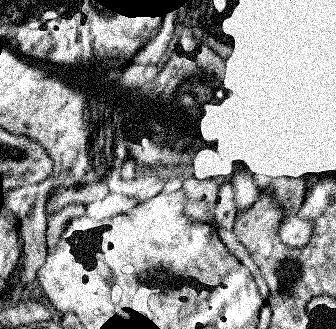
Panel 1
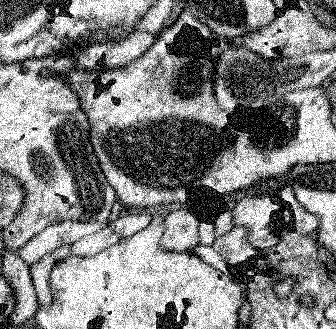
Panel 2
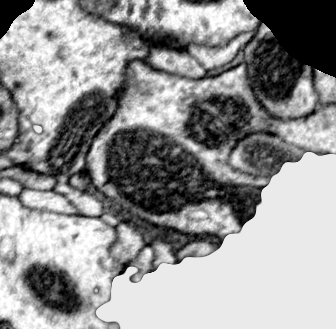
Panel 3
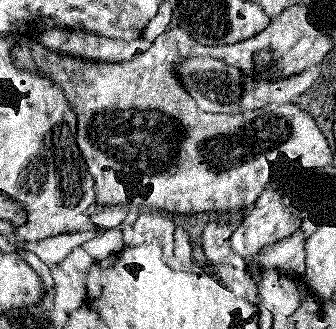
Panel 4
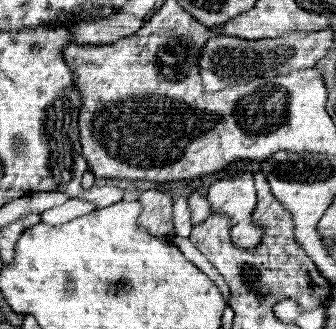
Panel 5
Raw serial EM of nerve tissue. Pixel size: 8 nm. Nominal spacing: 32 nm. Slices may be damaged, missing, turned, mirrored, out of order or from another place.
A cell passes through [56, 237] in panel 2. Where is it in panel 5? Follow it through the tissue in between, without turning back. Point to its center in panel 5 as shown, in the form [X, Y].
[39, 203]

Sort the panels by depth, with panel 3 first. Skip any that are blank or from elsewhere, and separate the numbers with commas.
3, 1, 5, 2, 4

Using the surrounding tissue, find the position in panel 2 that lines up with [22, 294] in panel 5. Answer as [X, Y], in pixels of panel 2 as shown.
[57, 327]

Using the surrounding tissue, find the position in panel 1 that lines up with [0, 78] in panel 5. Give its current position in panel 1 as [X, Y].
[37, 77]

